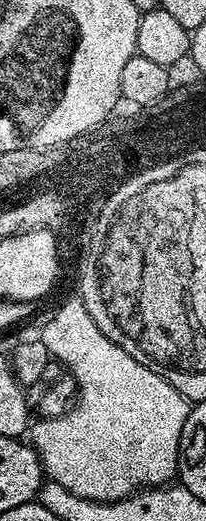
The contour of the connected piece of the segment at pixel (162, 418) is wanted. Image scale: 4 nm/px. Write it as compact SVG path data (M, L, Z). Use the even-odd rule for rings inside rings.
M68 301L44 325L42 340L49 354L66 367L76 380L78 396L75 404L60 417L37 420L30 429L30 444L40 455L47 480L62 483L74 496L91 501L120 501L131 497L141 487L169 484L177 476L180 460L180 440L186 427L190 402L162 375L142 367L122 347L118 347L90 319L84 302Z

